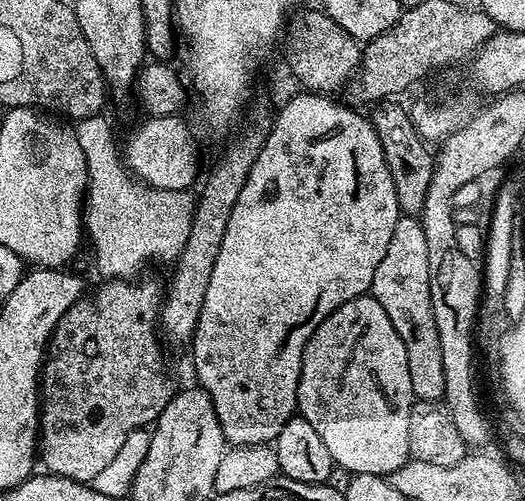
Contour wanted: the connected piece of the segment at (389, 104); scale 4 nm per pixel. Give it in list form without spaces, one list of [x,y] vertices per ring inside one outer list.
[[[384,99],[376,103],[370,111],[371,126],[377,132],[378,140],[385,154],[385,162],[393,178],[394,190],[397,192],[399,211],[406,217],[416,217],[423,211],[425,195],[434,170],[434,155],[426,150],[424,139],[412,124],[410,111],[396,99]]]

